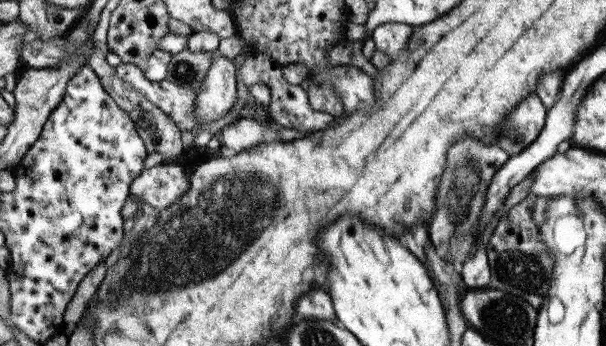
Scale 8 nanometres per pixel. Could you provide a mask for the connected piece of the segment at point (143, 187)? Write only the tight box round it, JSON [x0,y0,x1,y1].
[130,163,190,211]

